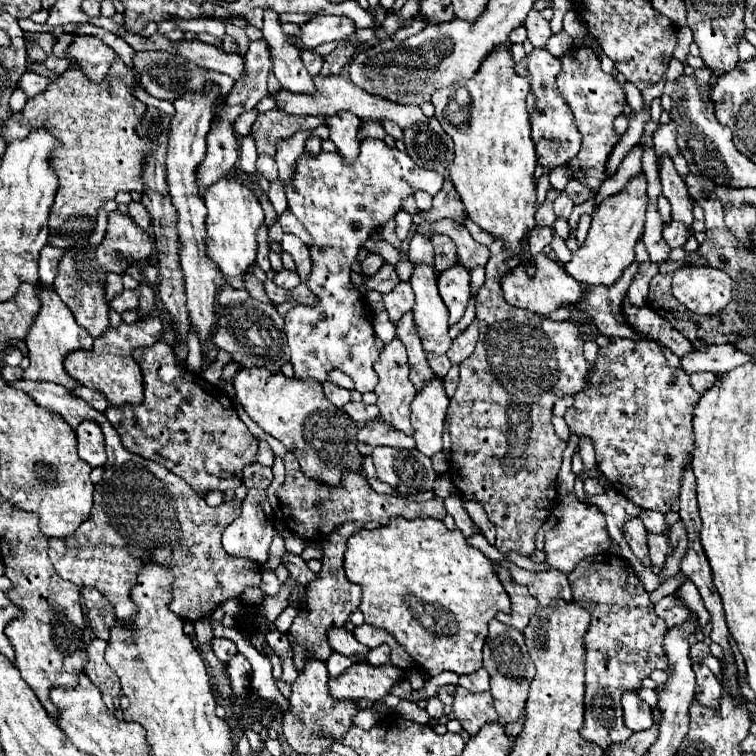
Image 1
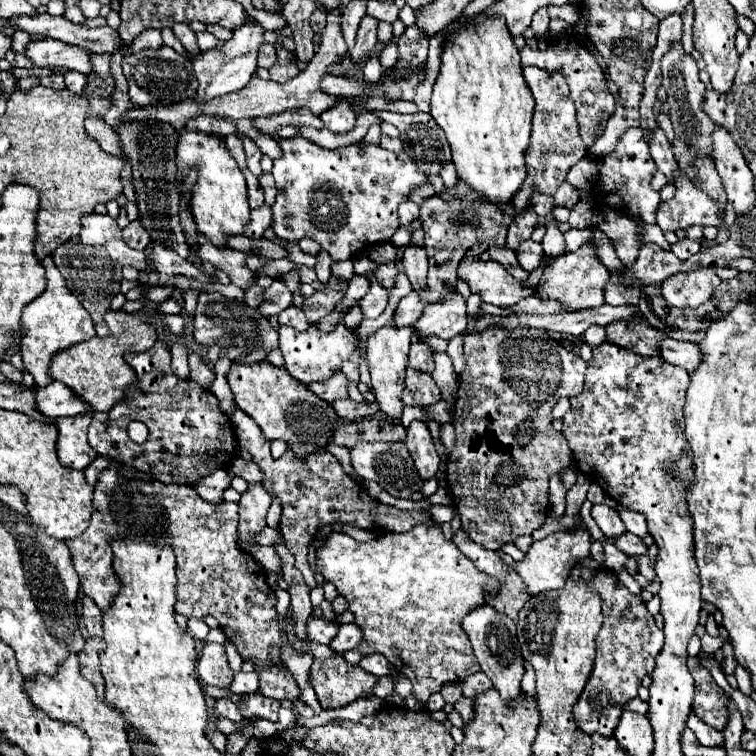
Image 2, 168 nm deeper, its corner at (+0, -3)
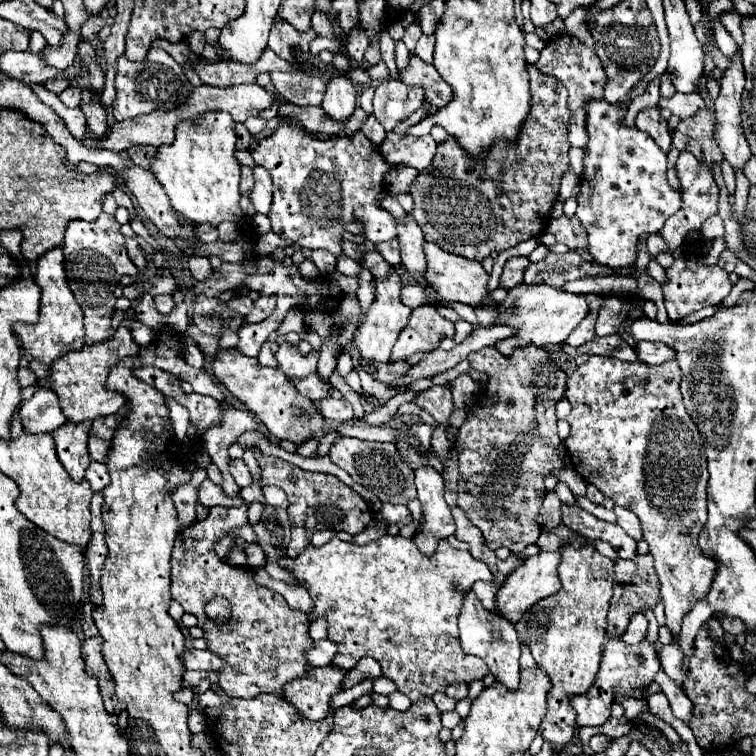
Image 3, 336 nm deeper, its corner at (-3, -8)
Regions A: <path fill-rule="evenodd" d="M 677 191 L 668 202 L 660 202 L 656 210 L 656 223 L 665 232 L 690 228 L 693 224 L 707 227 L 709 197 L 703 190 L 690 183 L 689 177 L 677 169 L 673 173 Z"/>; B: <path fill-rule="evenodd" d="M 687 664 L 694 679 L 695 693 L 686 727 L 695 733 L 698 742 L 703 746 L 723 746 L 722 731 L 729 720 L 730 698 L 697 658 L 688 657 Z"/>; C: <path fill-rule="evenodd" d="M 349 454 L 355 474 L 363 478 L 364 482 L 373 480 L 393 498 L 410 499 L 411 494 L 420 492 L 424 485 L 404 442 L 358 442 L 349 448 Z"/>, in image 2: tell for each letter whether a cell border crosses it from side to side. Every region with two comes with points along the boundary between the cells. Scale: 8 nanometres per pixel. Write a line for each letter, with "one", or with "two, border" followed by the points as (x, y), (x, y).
A: one
B: two, border (692, 711), (708, 725), (721, 731)
C: one

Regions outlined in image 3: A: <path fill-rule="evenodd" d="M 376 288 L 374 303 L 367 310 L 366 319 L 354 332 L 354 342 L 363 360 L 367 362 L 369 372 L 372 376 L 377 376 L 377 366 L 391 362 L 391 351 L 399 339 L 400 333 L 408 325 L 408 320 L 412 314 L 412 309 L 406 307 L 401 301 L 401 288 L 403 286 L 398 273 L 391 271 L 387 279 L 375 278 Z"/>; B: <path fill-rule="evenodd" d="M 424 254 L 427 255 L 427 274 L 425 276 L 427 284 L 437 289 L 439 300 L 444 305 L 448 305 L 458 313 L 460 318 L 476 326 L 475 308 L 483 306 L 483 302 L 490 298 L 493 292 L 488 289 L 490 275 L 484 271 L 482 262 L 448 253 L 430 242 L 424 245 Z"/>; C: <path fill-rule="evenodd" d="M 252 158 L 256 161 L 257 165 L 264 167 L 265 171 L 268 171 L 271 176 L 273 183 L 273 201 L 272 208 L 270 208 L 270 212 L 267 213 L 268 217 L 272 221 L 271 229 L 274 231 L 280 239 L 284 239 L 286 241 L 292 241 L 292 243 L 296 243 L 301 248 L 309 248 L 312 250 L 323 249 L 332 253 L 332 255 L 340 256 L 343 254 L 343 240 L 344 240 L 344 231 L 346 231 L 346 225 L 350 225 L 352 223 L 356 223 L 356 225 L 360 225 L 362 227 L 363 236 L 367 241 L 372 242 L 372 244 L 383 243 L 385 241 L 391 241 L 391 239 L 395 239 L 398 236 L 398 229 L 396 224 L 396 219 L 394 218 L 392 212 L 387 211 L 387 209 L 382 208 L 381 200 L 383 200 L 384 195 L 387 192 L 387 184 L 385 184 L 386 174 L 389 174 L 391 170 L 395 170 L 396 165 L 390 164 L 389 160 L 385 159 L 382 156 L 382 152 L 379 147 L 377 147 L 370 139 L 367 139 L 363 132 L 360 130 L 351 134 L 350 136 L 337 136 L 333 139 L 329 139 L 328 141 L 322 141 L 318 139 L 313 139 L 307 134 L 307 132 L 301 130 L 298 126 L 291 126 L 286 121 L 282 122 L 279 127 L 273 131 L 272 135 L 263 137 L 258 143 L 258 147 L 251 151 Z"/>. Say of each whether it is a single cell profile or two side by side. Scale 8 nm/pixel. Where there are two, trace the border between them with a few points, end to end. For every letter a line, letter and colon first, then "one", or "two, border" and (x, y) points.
A: one
B: two, border (447, 304), (457, 300), (470, 304), (474, 308)
C: one

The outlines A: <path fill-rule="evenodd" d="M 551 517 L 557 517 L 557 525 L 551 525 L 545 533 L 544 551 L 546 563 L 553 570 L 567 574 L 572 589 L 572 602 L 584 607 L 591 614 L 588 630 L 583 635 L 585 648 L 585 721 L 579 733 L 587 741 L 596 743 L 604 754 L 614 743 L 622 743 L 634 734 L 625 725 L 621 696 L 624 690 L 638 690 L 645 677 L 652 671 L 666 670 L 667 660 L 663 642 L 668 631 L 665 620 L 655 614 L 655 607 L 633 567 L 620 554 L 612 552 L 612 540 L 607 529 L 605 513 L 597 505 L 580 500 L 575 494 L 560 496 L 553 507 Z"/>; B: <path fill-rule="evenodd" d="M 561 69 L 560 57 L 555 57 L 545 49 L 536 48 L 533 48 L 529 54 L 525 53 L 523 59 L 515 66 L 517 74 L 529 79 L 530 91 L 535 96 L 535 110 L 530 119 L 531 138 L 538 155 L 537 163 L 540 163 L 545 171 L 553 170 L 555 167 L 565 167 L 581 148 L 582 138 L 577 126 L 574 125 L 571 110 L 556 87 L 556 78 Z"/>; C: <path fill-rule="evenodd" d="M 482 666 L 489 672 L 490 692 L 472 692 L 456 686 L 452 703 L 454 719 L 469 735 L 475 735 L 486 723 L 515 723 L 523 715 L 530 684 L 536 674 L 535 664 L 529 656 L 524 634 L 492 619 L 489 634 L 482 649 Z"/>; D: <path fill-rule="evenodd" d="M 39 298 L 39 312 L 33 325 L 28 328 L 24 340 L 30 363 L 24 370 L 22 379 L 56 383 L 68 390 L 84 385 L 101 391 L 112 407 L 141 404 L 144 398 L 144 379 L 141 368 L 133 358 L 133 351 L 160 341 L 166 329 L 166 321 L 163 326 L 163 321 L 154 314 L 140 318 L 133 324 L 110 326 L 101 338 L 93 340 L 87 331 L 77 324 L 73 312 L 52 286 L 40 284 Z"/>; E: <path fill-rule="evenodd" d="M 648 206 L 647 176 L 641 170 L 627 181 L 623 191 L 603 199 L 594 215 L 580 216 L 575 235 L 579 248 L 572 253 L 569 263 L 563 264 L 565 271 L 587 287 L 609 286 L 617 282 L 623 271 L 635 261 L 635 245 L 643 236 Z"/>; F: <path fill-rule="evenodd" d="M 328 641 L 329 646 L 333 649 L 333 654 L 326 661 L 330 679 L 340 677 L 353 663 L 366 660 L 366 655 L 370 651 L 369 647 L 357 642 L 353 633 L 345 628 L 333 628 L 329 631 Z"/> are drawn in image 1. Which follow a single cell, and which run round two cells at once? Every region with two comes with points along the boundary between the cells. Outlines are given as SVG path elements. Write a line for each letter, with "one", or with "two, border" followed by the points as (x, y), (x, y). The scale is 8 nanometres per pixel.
A: two, border (611, 552), (600, 552), (584, 557), (566, 573)
B: one
C: two, border (490, 692), (494, 707), (500, 721)
D: two, border (94, 340), (87, 349), (73, 350), (63, 362), (64, 368), (80, 384)
E: two, border (591, 217), (589, 228), (581, 247)
F: two, border (333, 652), (336, 651), (344, 656), (354, 656), (360, 659)

